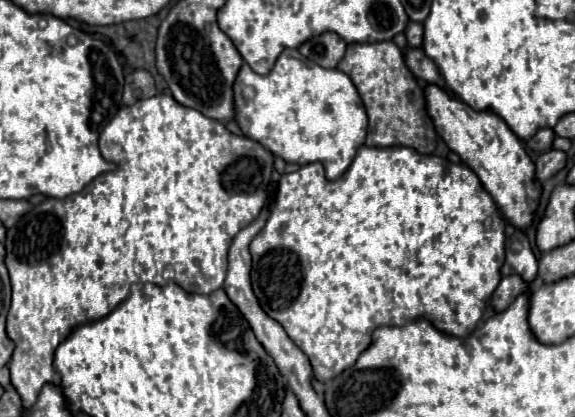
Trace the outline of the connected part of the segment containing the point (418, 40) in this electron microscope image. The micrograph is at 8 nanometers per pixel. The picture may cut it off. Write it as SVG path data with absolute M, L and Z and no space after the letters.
M409 22L405 28L405 36L413 48L419 48L423 44L423 26L419 22Z

